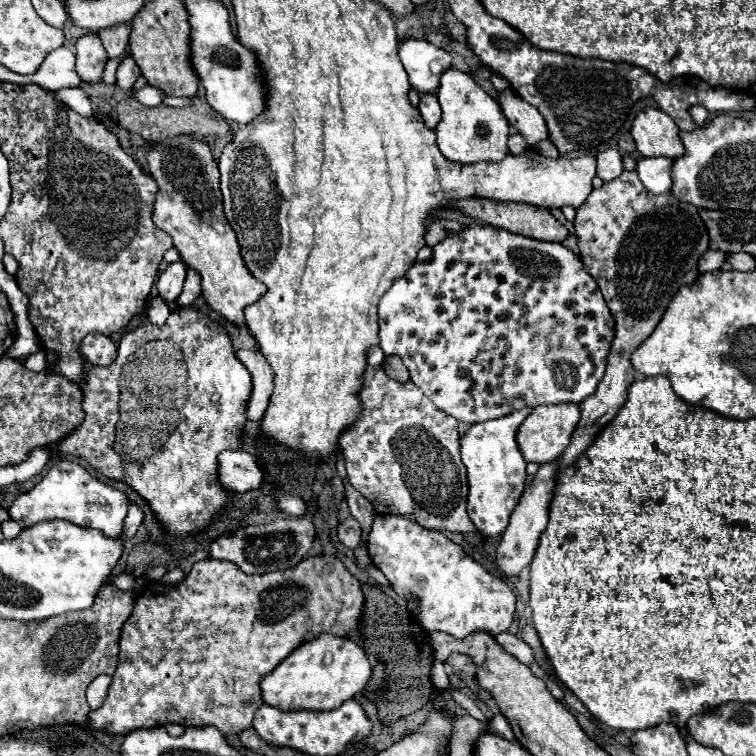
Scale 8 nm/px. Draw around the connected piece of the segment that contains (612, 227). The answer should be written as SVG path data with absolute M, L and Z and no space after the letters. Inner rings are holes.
M624 171L612 183L594 189L582 207L576 209L574 229L578 235L580 259L586 271L596 279L616 319L616 337L612 341L604 379L596 393L580 403L582 419L570 445L556 459L558 471L576 463L598 437L600 429L604 429L612 421L612 415L620 411L620 405L626 403L628 387L634 383L634 367L630 363L632 353L650 337L676 291L682 285L692 285L696 281L696 263L708 249L708 235L698 209L678 201L672 193L648 193L634 171Z

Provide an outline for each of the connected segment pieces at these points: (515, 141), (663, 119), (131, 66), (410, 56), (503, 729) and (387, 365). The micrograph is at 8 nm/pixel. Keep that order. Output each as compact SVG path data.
M514 133L514 135L510 135L508 147L510 147L510 153L512 153L512 155L524 155L526 149L528 149L528 143L526 143L518 133Z
M644 109L634 117L632 123L632 137L636 141L638 151L644 157L664 155L676 159L684 153L684 145L678 137L678 127L670 115L660 109Z
M126 55L126 57L120 61L120 65L118 65L116 85L120 85L124 91L130 91L138 77L140 77L140 69L138 69L136 61L134 61L130 55Z
M406 39L398 49L410 85L420 93L432 93L440 85L440 75L450 67L450 53L424 41Z
M494 715L494 719L488 723L488 729L490 729L492 733L502 735L502 737L508 739L508 741L514 739L514 733L512 733L512 729L510 729L510 725L508 725L508 721L506 721L504 715Z
M386 357L384 363L382 363L382 369L386 371L386 375L388 375L390 379L396 379L396 381L400 381L400 383L410 381L408 369L404 367L404 363L402 363L398 357Z

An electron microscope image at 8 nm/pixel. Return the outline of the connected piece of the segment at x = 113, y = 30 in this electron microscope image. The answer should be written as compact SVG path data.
M118 23L118 25L112 25L112 27L98 31L98 37L100 37L104 49L108 51L110 59L118 59L126 51L128 35L130 35L128 23Z

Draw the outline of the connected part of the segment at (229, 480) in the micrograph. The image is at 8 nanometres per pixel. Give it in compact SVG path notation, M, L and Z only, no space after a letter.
M222 451L218 455L218 483L226 491L246 493L260 489L266 479L262 467L256 465L254 455L246 451Z

